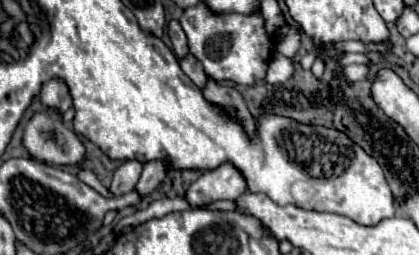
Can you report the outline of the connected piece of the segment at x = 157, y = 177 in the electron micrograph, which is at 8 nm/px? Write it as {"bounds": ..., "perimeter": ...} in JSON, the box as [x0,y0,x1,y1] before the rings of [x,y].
{"bounds":[135,161,165,197],"perimeter":[[[151,161],[151,163],[145,163],[143,165],[143,173],[141,173],[141,179],[139,183],[135,185],[135,191],[139,193],[139,197],[149,197],[155,187],[163,181],[165,177],[165,163],[163,161]]]}

